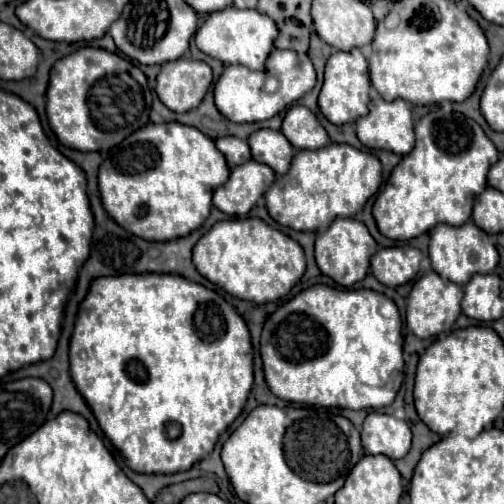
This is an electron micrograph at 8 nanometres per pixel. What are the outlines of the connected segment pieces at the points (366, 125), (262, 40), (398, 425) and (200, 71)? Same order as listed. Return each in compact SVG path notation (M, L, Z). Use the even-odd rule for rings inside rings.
M374 98L368 104L368 114L356 120L358 140L372 150L408 154L414 146L414 122L410 106L404 100L386 102Z
M234 6L212 12L202 28L196 32L196 46L220 60L222 64L242 64L248 66L250 70L262 70L268 54L274 48L274 38L278 36L278 28L272 18L256 12L256 10L238 10Z
M380 412L366 416L360 436L366 454L384 454L390 460L404 458L412 440L412 432L404 420Z
M180 58L162 64L156 78L156 94L172 112L196 108L212 84L212 70L206 62Z

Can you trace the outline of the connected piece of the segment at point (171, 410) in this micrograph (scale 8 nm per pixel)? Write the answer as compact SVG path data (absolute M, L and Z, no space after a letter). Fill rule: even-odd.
M124 274L124 276L104 276L94 280L86 300L80 304L78 320L74 324L74 332L70 338L70 376L86 400L86 404L92 408L98 426L106 434L106 438L112 442L112 446L124 456L126 466L134 472L144 474L176 474L190 470L196 462L200 462L204 456L208 456L220 438L220 434L236 420L240 414L248 392L252 388L252 344L250 344L250 332L242 316L232 308L218 292L208 290L188 278L182 278L178 274Z

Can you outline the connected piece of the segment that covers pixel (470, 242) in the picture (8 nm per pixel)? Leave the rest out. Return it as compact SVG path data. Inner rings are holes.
M466 222L464 226L448 226L440 224L430 230L430 244L428 256L432 270L450 282L464 286L472 274L490 274L498 264L498 252L490 242L488 234L480 230L474 222Z

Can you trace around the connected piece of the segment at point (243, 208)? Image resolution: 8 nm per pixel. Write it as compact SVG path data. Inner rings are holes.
M256 160L232 168L226 184L214 190L214 206L228 216L246 216L274 182L274 170Z

